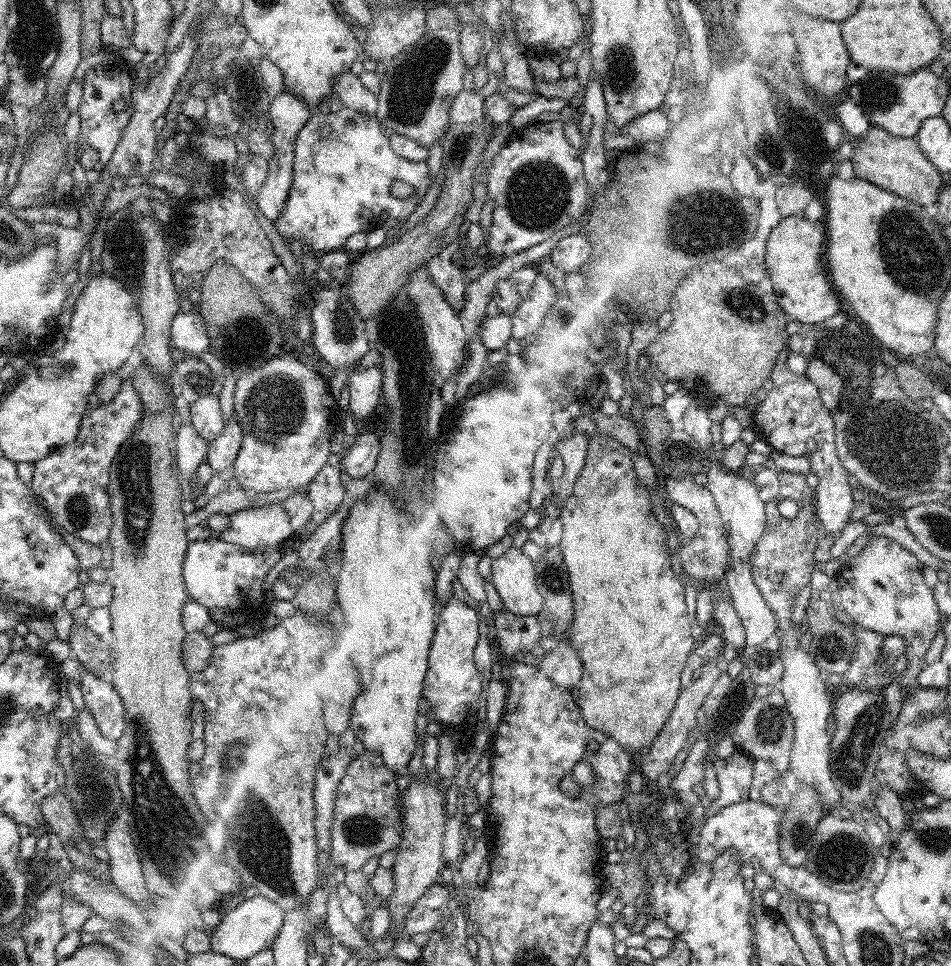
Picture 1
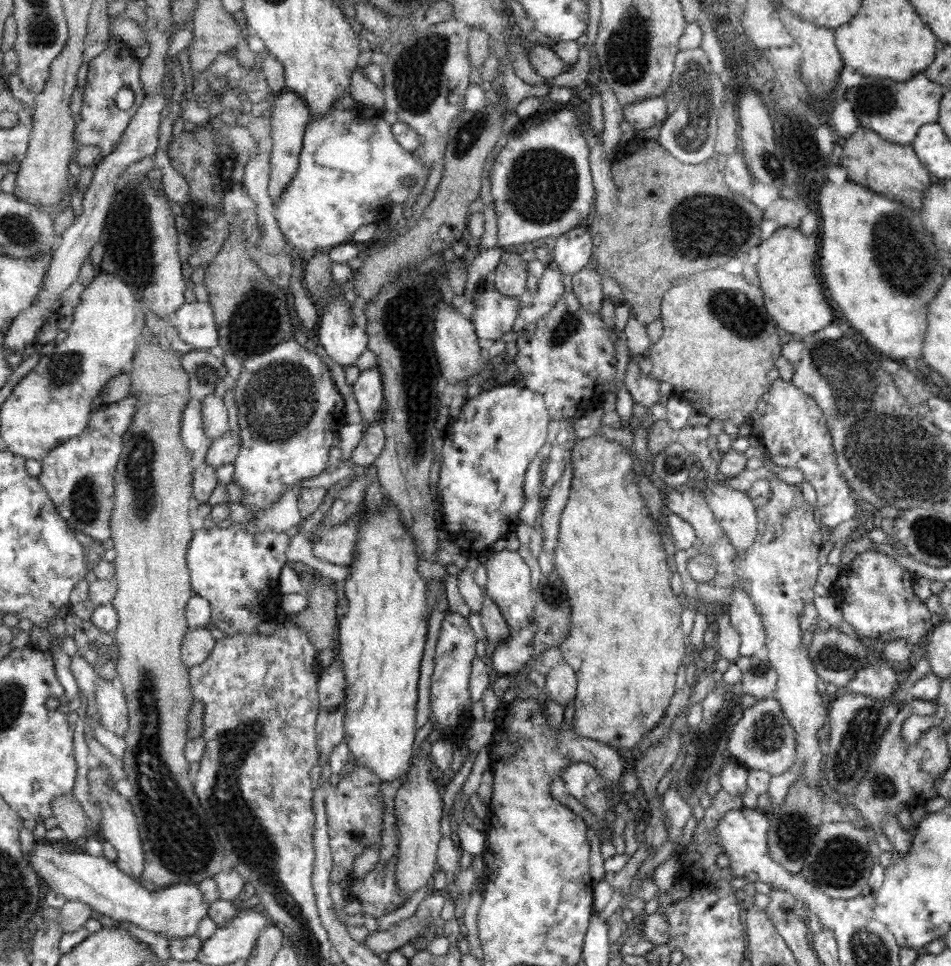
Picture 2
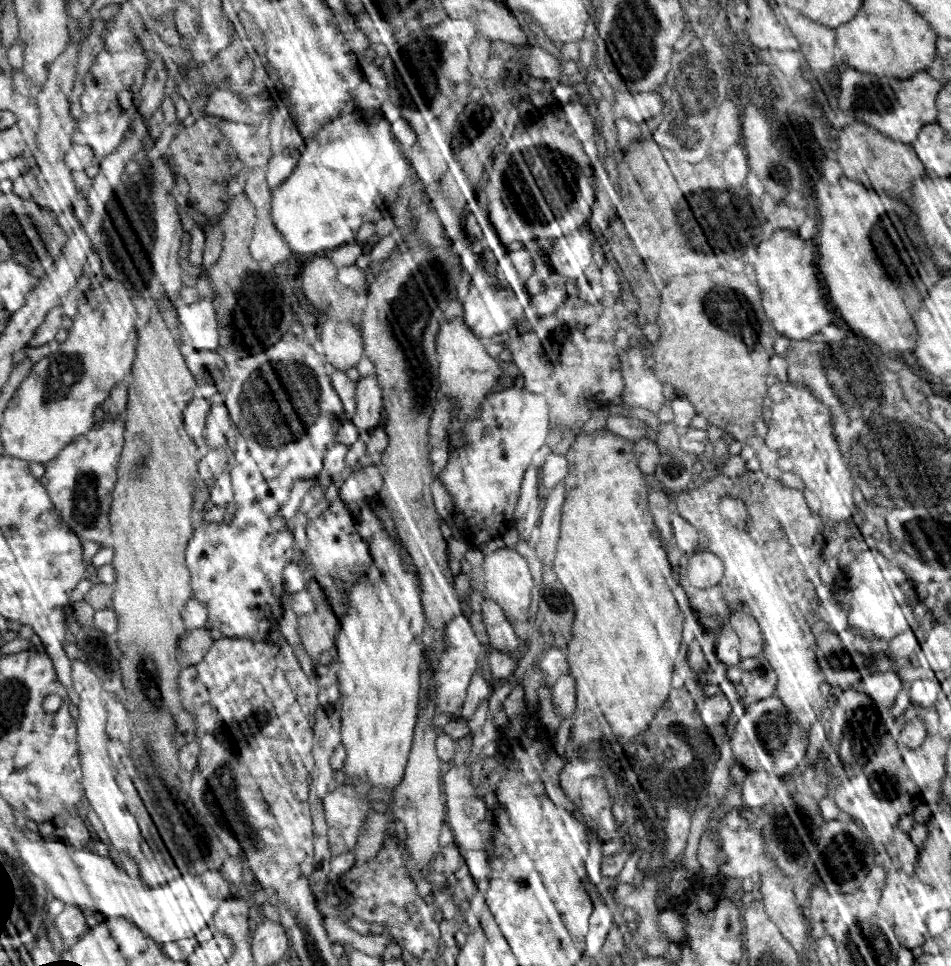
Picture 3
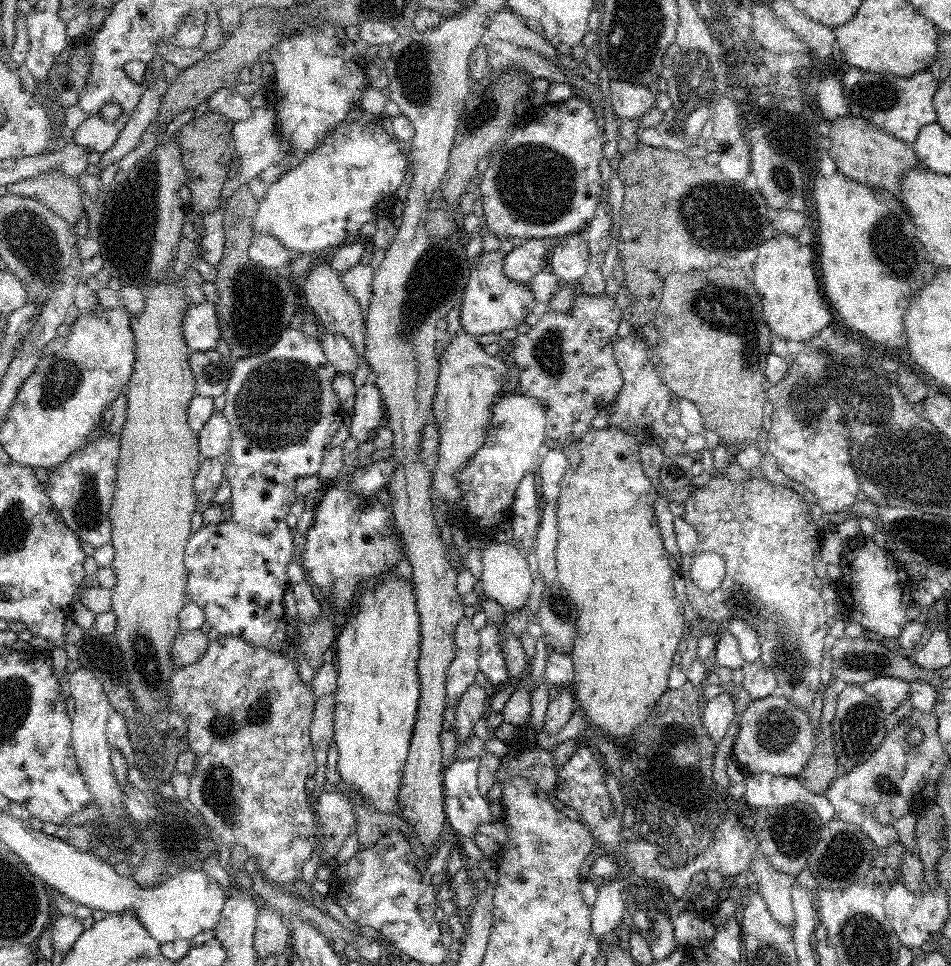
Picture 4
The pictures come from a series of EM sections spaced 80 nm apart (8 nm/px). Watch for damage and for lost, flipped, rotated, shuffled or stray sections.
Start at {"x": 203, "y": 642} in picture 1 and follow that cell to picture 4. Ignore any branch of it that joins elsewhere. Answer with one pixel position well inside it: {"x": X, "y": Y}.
{"x": 189, "y": 648}

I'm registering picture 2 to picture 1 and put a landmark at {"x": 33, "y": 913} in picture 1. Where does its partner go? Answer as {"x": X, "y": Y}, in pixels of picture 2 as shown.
{"x": 38, "y": 905}

